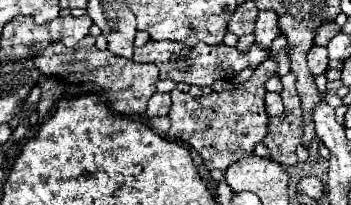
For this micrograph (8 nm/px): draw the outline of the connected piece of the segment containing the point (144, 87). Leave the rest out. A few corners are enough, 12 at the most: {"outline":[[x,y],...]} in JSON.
{"outline":[[88,36],[46,46],[42,74],[94,82],[116,114],[144,114],[158,68],[98,50]]}

